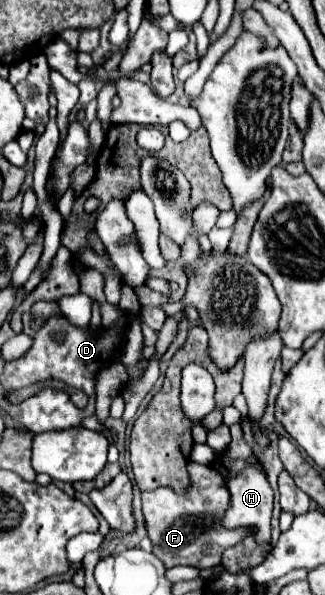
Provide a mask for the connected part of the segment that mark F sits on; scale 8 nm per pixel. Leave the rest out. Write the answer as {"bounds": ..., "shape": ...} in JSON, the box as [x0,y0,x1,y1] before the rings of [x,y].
{"bounds":[143,462,251,568],"shape":[[[189,462],[191,488],[185,494],[175,494],[169,486],[143,492],[143,518],[147,534],[153,542],[153,554],[157,554],[167,568],[187,564],[199,568],[213,568],[221,564],[221,556],[227,548],[235,546],[247,538],[251,528],[225,528],[221,524],[225,512],[229,510],[231,494],[227,490],[225,478],[211,466],[201,466]]]}

